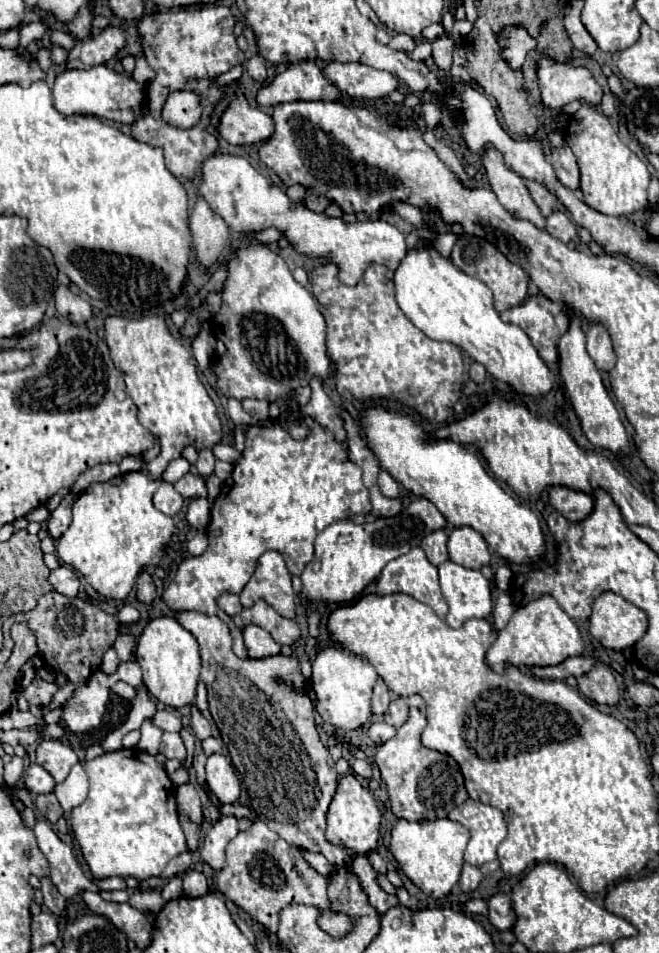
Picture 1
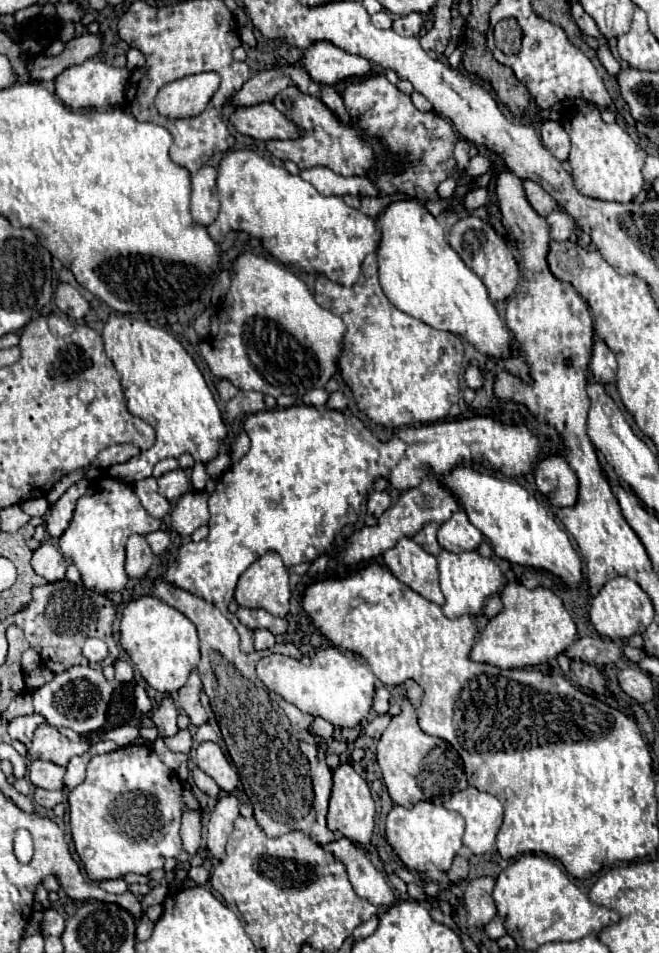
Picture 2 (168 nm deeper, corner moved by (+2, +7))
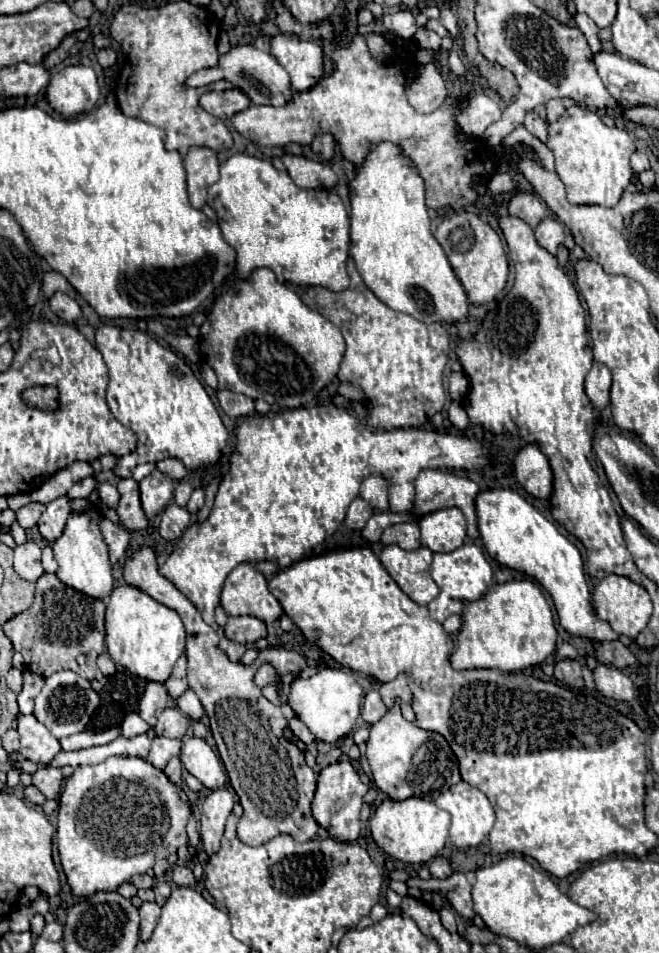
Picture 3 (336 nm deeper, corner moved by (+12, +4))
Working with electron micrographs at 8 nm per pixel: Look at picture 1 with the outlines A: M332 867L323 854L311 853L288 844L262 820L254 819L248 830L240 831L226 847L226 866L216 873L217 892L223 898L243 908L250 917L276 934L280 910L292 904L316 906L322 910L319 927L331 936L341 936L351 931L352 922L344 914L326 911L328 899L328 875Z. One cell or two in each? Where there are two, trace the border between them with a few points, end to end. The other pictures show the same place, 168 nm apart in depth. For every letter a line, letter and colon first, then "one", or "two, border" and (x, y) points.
A: two, border (300, 849), (302, 857), (318, 873), (327, 877)

